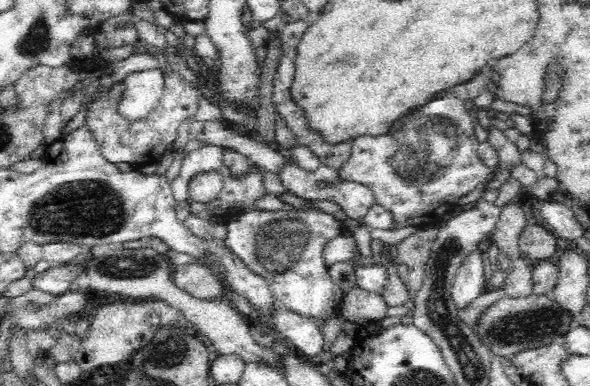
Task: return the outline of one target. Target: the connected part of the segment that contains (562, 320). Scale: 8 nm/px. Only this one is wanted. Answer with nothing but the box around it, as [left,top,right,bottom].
[472,293,572,360]

